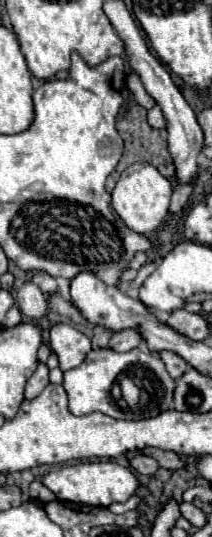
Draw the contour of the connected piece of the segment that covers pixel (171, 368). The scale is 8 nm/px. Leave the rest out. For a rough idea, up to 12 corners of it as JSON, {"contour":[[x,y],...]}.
{"contour":[[161,352],[167,372],[177,380],[185,374],[187,362],[173,352]]}

